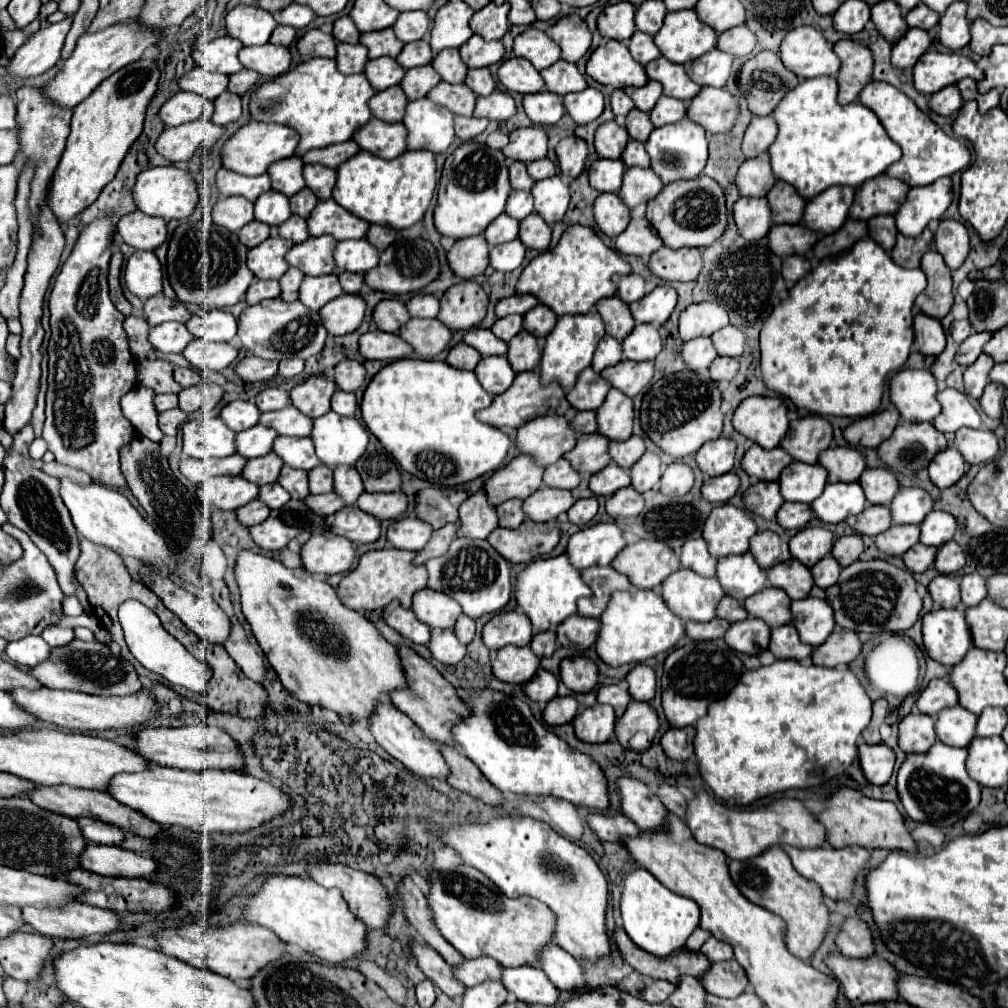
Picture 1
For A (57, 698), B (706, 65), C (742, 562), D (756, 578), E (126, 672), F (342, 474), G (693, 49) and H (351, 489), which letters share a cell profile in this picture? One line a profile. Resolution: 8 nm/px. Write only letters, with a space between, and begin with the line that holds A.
A
B
C D
E
F H
G

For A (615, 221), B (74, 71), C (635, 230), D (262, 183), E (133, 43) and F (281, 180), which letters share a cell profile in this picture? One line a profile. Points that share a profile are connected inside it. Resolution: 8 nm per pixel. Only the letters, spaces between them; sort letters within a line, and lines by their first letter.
A
B E
C
D
F

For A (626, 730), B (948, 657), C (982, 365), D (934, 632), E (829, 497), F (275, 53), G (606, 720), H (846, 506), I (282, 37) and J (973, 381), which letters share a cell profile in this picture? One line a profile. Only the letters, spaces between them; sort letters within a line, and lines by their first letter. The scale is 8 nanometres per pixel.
A
B D
C J
E H
F
G
I

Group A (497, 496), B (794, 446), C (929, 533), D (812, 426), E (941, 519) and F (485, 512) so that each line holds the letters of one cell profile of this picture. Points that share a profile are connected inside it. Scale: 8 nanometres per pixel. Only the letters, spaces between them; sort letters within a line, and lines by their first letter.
A
B D
C E
F

